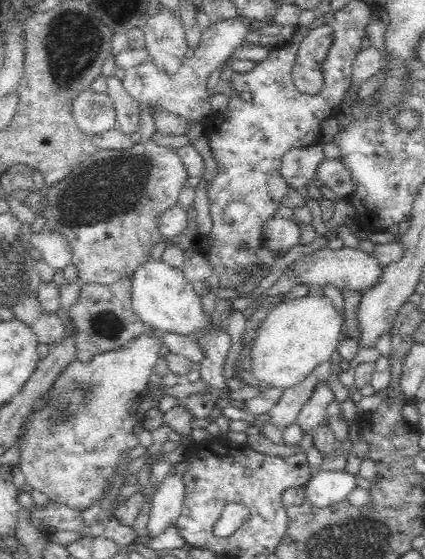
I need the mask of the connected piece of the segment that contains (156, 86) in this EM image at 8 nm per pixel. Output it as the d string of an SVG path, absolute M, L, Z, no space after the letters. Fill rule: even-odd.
M242 16L210 26L202 33L202 42L194 51L194 56L188 58L173 74L162 71L151 62L126 69L125 76L121 79L125 94L145 110L155 111L158 108L161 112L174 114L189 121L205 121L212 115L207 94L210 74L226 63L239 47L246 45L245 36L251 28Z

